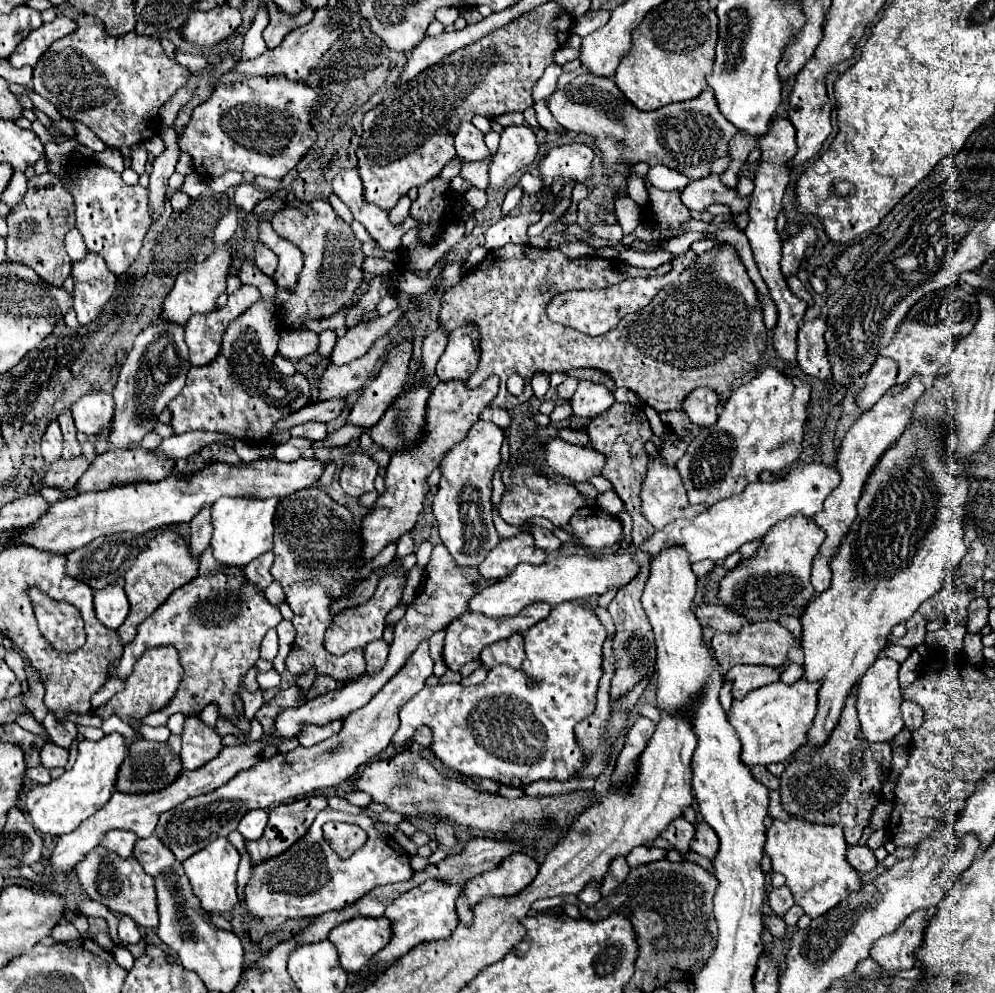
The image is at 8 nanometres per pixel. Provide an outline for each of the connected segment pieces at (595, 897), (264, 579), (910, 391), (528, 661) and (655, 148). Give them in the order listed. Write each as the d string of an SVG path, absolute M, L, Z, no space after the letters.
M592 882L592 884L588 884L580 894L578 894L578 898L582 900L582 902L586 902L586 904L596 904L602 896L600 896L600 882Z
M266 552L264 556L256 558L252 564L248 564L244 568L244 578L250 584L254 584L258 590L264 590L272 582L272 576L270 576L272 560L274 560L274 554L272 552Z
M914 376L900 394L894 394L894 396L892 394L886 394L884 400L876 402L870 410L862 412L860 418L854 422L854 426L844 436L844 440L840 444L840 452L838 452L836 464L834 464L834 468L838 470L842 482L826 498L824 510L818 512L812 518L814 524L818 524L826 532L826 538L824 538L824 542L822 542L818 554L814 556L814 562L812 562L812 586L814 586L816 594L824 592L830 586L830 560L836 556L842 538L848 534L850 524L856 518L856 502L860 500L860 494L862 494L862 488L864 488L864 482L866 482L868 474L872 472L872 468L876 466L876 462L884 454L884 450L890 448L902 436L902 432L906 430L908 422L912 420L914 402L922 394L924 394L924 384L922 384L920 376Z
M566 602L548 614L542 622L534 624L524 634L526 658L520 670L510 666L496 666L488 672L486 680L478 686L462 684L438 684L422 688L408 704L400 710L400 728L392 738L392 746L406 746L416 728L428 724L434 732L432 750L436 758L464 774L496 780L506 786L528 786L536 780L570 780L584 766L584 752L576 742L574 726L588 718L596 706L596 688L602 676L602 644L606 630L598 616L576 602Z
M584 74L584 76L578 76L576 80L572 80L568 84L568 88L556 90L548 100L548 108L562 128L572 130L572 132L582 132L582 134L588 134L594 138L598 150L602 152L604 170L606 170L608 178L616 172L618 164L638 164L638 162L646 162L650 166L656 166L656 164L668 166L672 170L684 174L688 180L706 178L710 174L712 162L716 158L722 158L728 154L728 142L736 134L736 128L732 128L732 124L720 122L722 116L720 116L712 90L704 90L696 100L676 102L676 104L668 104L660 110L642 112L642 110L634 108L626 96L622 96L618 86L610 78Z

